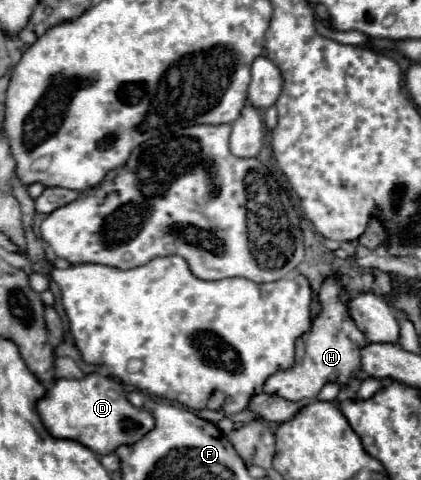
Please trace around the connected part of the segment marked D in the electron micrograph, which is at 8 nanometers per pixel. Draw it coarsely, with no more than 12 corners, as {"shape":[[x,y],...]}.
{"shape":[[101,374],[55,380],[37,410],[53,438],[99,456],[155,424]]}

